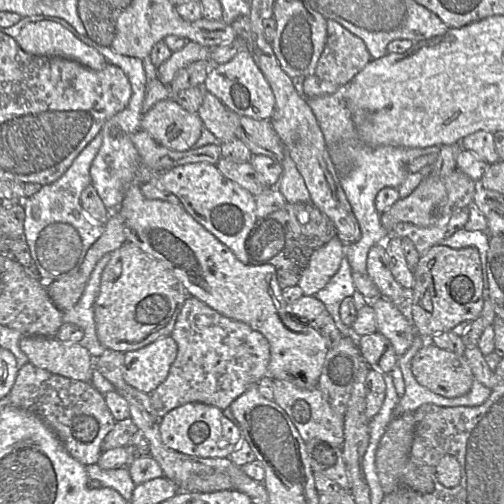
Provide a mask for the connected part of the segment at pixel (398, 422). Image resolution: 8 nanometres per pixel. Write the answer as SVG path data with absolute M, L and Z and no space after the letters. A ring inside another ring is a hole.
M404 412L390 422L380 439L375 463L384 494L392 493L399 487L407 487L420 493L431 493L434 490L435 486L433 481L410 459L409 456L414 430L414 413Z

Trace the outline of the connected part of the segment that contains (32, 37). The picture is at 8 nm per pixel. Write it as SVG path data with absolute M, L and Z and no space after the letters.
M52 21L29 23L14 39L28 54L66 58L96 71L102 70L108 63L97 50Z

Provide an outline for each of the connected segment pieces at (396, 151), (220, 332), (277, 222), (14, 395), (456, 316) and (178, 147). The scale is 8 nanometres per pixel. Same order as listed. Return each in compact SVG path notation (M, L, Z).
M345 85L333 94L306 98L319 128L324 136L327 151L335 166L341 187L351 206L359 229L359 239L344 247L351 272L366 274L366 259L369 249L383 244L390 233L381 225L380 214L375 208L376 194L384 187L398 188L408 174L407 165L421 155L439 153L441 146L409 148L401 146L372 147L362 143L357 136L345 98Z
M189 296L169 335L177 344L177 356L166 379L149 394L152 415L161 419L174 408L191 402L216 406L221 410L267 375L270 346L267 339L244 322L228 318L195 297Z
M286 203L281 209L258 218L247 241L250 264L271 264L282 290L298 285L313 252L336 235L332 221L310 203Z
M26 363L19 367L9 393L10 405L37 415L55 433L66 451L83 466L97 464L106 435L116 421L104 395L91 383L73 380Z
M436 244L420 256L412 271L414 284L410 292L407 313L416 333L427 339L427 341L435 334L450 331L456 325L464 321L471 322L480 316L485 299L485 287L482 278L480 255L476 247L468 246L454 249Z
M172 97L157 102L143 114L141 127L157 143L178 152L194 148L204 130L198 113L188 112Z

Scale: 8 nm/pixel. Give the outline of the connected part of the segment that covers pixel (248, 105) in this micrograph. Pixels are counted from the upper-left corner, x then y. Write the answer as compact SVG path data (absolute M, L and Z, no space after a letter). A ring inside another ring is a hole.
M242 48L230 61L210 67L202 85L205 91L216 96L221 103L238 115L258 120L270 120L275 107L273 91L251 54Z

